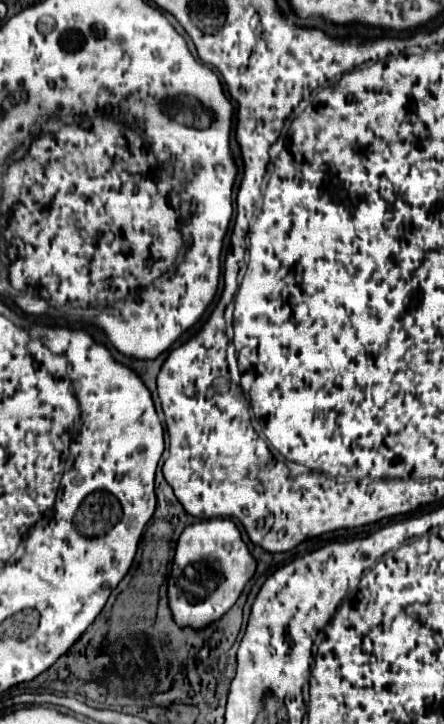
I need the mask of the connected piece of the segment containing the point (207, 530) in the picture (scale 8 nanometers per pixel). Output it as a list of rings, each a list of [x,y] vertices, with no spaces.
[[[208,519],[188,525],[178,537],[168,581],[168,599],[174,621],[180,627],[204,629],[220,619],[236,603],[240,591],[254,575],[254,569],[256,561],[230,519]]]

